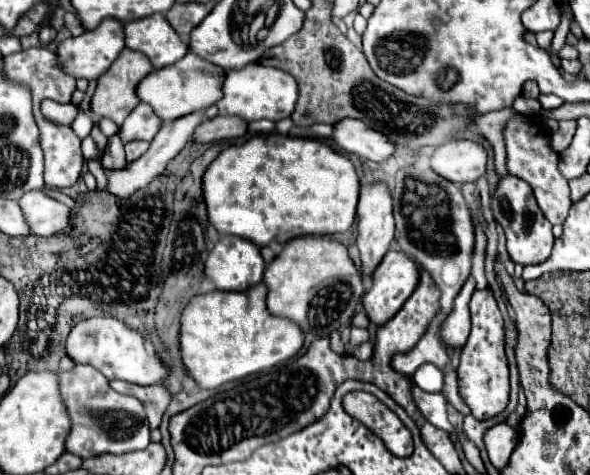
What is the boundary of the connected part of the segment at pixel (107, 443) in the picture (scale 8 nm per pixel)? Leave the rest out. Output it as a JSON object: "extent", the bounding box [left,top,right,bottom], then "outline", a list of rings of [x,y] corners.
{"extent":[59,364,149,458],"outline":[[[75,364],[67,372],[59,372],[59,392],[71,418],[71,432],[67,436],[67,452],[81,458],[99,454],[125,454],[143,450],[149,444],[149,424],[145,420],[143,404],[133,396],[117,394],[109,388],[107,378],[95,368]]]}

